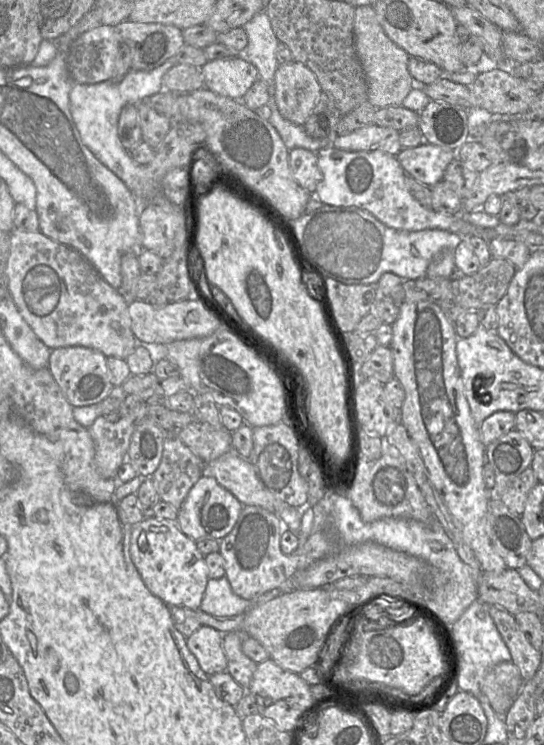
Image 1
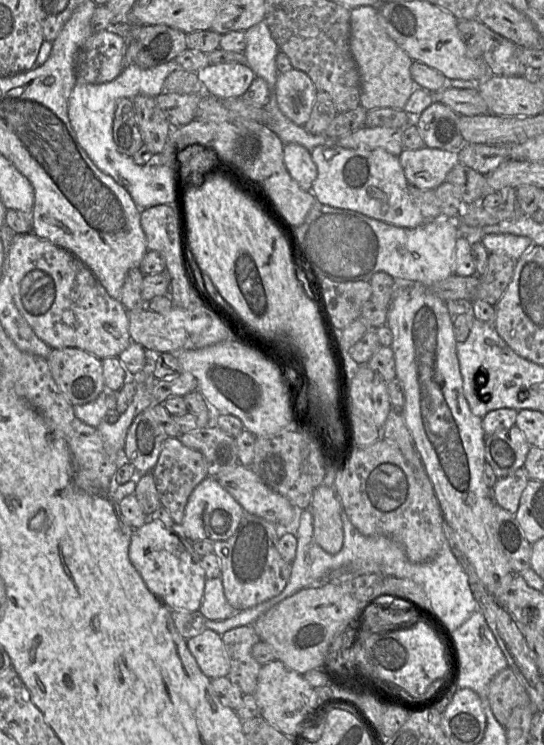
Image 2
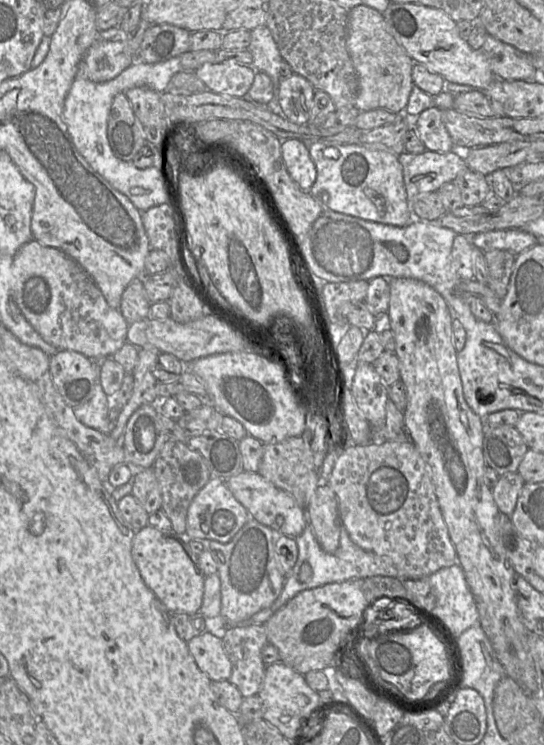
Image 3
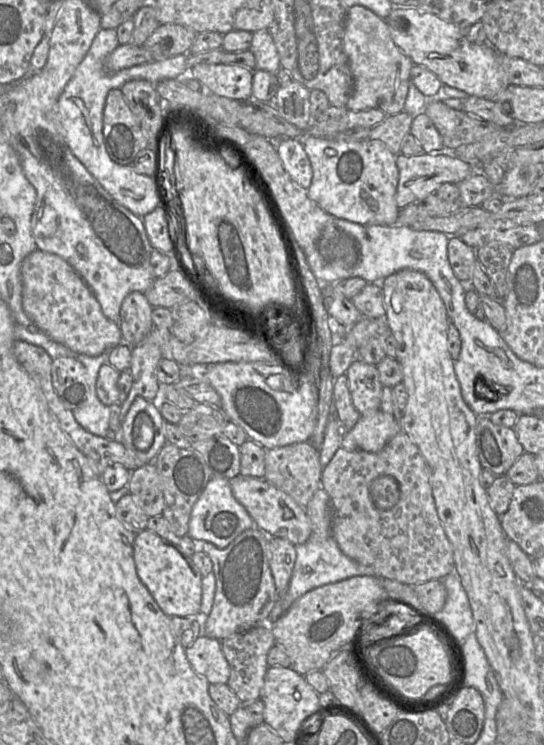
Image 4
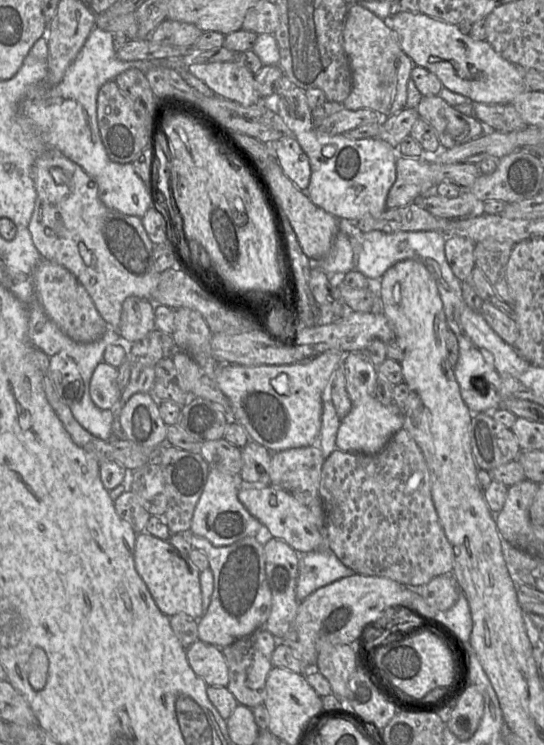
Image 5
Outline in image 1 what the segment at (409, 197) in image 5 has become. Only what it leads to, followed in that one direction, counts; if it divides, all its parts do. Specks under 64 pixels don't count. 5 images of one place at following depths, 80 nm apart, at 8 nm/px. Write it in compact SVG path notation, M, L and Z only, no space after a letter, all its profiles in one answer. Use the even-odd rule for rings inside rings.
M423 142L417 147L402 148L396 157L406 174L432 187L443 179L446 167L457 157L456 152Z

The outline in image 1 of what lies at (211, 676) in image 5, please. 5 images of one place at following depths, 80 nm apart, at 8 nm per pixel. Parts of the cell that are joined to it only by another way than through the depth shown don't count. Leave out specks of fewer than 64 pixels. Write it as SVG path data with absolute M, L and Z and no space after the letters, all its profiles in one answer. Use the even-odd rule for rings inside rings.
M201 625L186 638L187 648L207 676L224 672L227 669L227 660L222 647L222 635L211 627Z

